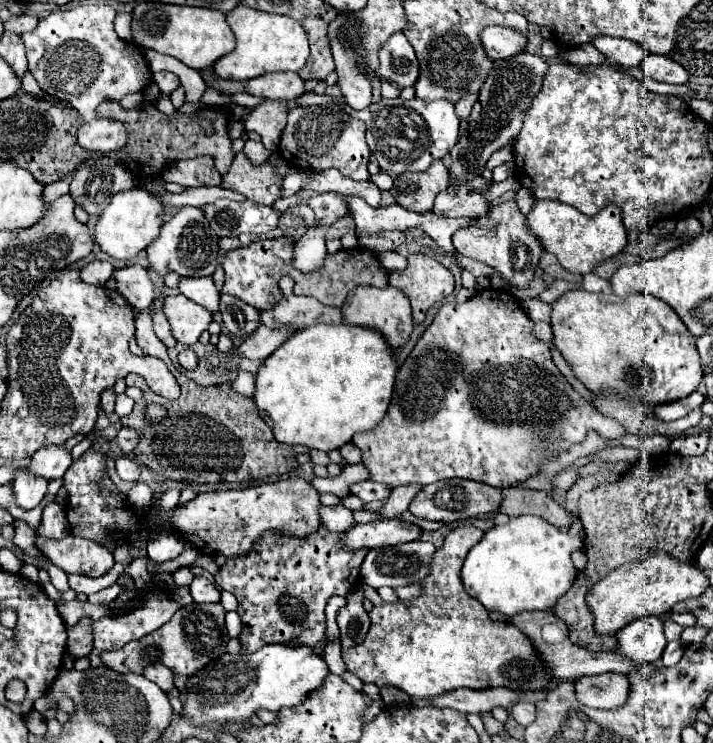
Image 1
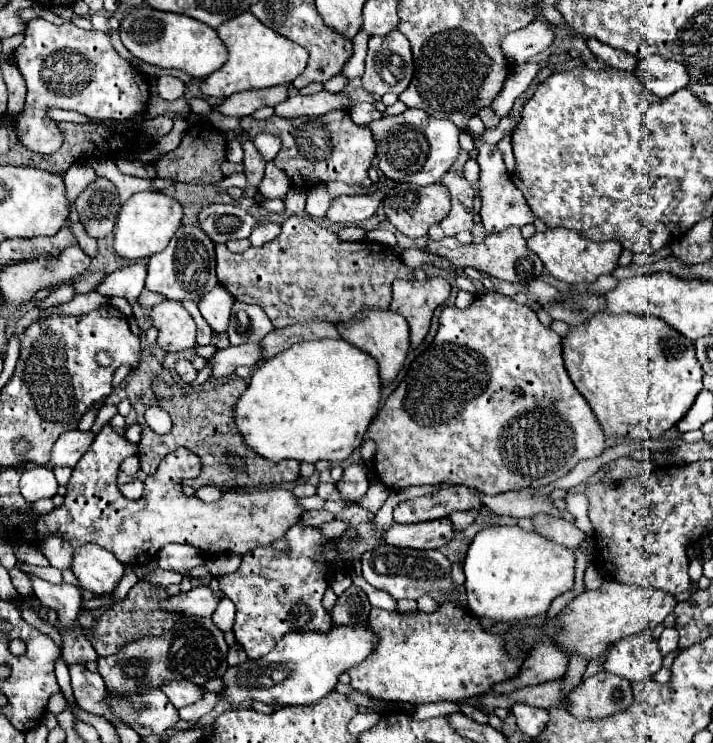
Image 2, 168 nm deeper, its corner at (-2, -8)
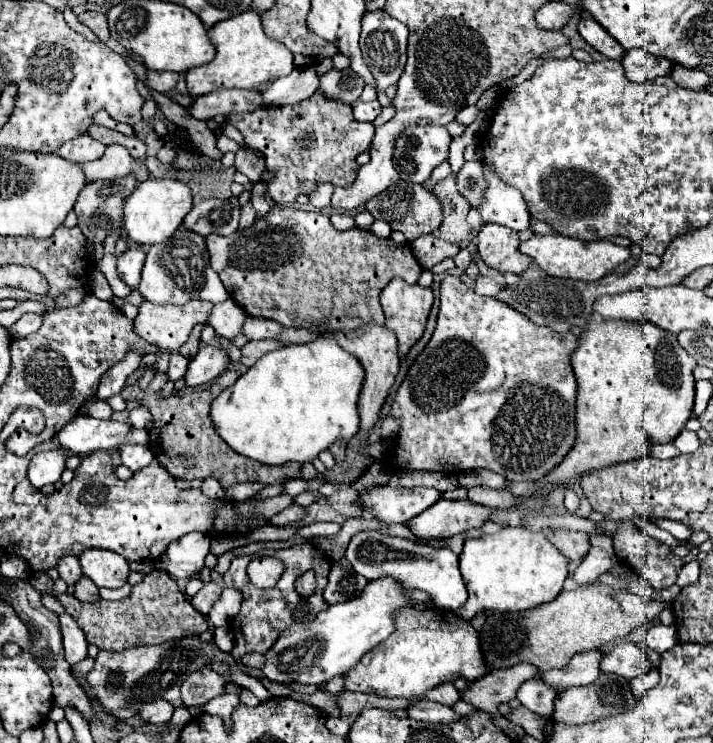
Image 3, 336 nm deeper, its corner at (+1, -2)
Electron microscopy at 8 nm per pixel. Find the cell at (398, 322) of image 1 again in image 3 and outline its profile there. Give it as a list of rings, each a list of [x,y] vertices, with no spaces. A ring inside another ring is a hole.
[[[373,325],[369,327],[369,331],[365,335],[347,335],[347,333],[337,333],[333,335],[335,341],[353,357],[357,357],[357,361],[361,363],[363,371],[365,371],[365,379],[363,379],[363,387],[359,393],[359,431],[369,431],[375,427],[375,423],[379,421],[379,411],[395,383],[395,377],[399,373],[399,355],[397,355],[397,337],[393,335],[393,331],[387,331],[387,327],[381,325]]]

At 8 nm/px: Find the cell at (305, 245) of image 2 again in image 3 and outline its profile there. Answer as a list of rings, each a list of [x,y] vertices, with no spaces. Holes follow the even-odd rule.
[[[273,205],[269,209],[269,213],[265,217],[257,217],[255,223],[247,229],[237,229],[235,233],[227,235],[227,237],[221,237],[221,235],[215,235],[211,233],[207,239],[207,251],[209,251],[209,259],[211,259],[211,267],[221,275],[221,281],[227,289],[227,293],[233,297],[233,301],[251,317],[263,317],[263,319],[273,319],[277,323],[281,323],[283,327],[301,327],[301,329],[309,329],[317,335],[333,335],[337,331],[355,331],[357,327],[361,325],[367,325],[367,323],[377,323],[377,325],[383,325],[385,323],[385,317],[383,317],[383,309],[381,309],[381,303],[379,303],[379,293],[381,289],[393,279],[393,277],[401,277],[403,281],[407,281],[409,285],[415,285],[419,281],[419,275],[423,273],[423,267],[419,265],[419,261],[413,257],[411,253],[411,247],[407,243],[395,243],[393,239],[379,239],[375,237],[371,231],[367,229],[359,229],[359,227],[353,227],[349,231],[335,231],[333,225],[329,223],[329,217],[323,215],[323,213],[313,213],[313,211],[299,211],[299,209],[293,209],[291,205]]]

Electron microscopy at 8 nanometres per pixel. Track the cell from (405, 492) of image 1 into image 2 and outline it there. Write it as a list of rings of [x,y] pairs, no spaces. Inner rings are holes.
[[[374,521],[360,523],[354,529],[354,539],[346,535],[328,539],[318,527],[294,525],[284,535],[288,551],[274,549],[272,545],[256,547],[242,557],[242,565],[234,573],[218,577],[220,591],[236,605],[234,635],[250,659],[272,651],[286,633],[328,633],[332,629],[332,619],[322,607],[322,595],[328,589],[334,569],[354,565],[366,551],[376,549],[382,539]]]

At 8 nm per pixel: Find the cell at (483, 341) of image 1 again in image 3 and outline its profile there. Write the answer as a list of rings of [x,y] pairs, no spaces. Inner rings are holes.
[[[447,275],[441,283],[441,309],[435,333],[423,353],[411,365],[405,381],[397,389],[395,401],[391,405],[391,417],[401,419],[399,437],[391,455],[393,469],[409,469],[409,471],[469,471],[469,469],[489,469],[503,475],[509,481],[537,481],[545,477],[575,443],[575,395],[577,383],[571,367],[571,353],[577,347],[577,337],[567,333],[555,333],[551,327],[539,327],[525,319],[521,313],[513,311],[505,303],[497,301],[495,297],[481,297],[473,289],[469,289],[459,277]]]

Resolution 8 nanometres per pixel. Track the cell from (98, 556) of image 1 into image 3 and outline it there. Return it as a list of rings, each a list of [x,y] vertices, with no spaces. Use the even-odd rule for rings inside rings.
[[[89,549],[79,557],[83,567],[83,575],[89,577],[97,587],[119,589],[127,583],[129,563],[125,557],[105,551],[105,549]]]

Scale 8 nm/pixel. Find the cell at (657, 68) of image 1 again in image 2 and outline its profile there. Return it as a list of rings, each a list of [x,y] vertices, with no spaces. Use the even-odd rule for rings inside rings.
[[[664,57],[642,59],[636,67],[636,75],[658,97],[668,97],[690,83],[690,77],[684,65],[678,65],[676,61],[670,61]]]

